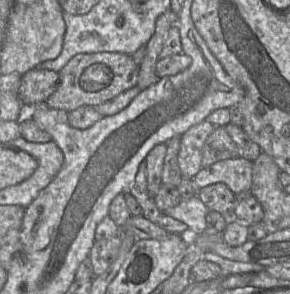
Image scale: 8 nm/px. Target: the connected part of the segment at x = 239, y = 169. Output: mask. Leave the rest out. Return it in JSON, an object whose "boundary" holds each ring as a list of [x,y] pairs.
{"boundary":[[[243,157],[225,159],[203,167],[194,177],[197,188],[224,183],[233,193],[249,193],[252,186],[253,162]]]}

